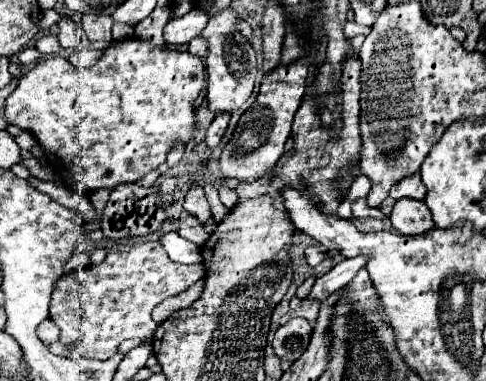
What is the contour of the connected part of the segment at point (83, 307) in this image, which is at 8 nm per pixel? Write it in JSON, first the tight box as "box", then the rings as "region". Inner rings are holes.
{"box":[50,241,206,359],"region":[[[146,241],[146,243],[134,243],[134,245],[124,245],[118,243],[118,247],[110,249],[108,257],[100,265],[88,265],[82,271],[62,275],[58,283],[54,285],[52,291],[52,303],[50,303],[50,319],[60,327],[60,339],[52,343],[52,353],[58,353],[62,357],[70,359],[110,359],[116,353],[116,347],[124,339],[150,339],[156,331],[156,323],[152,321],[150,313],[152,309],[182,291],[186,291],[190,285],[194,285],[200,277],[206,275],[206,265],[196,263],[196,265],[180,265],[170,261],[166,255],[164,247],[158,241]]]}

